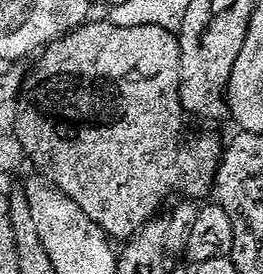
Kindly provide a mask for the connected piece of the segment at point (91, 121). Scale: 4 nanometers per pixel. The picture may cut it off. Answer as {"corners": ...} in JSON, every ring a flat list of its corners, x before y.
{"corners":[[111,20,104,22,85,21,70,30,63,36,48,43,39,51,40,59,36,62,36,71,30,74,30,80,25,81,22,87,22,126,24,122,24,134,22,133,23,153,37,166,39,173,52,183,53,187,62,193,94,224,104,229,109,239,127,240,132,237,138,228,142,228,151,218,157,217,160,206,160,198,167,194,176,194,184,190,183,197,188,200,199,200,204,193,213,189,216,181,216,170,220,167,222,142,219,142,212,134,200,134,197,138,188,138,176,150,180,142,180,44,177,35,173,31,162,28,158,24,138,24,137,26,116,26]]}

